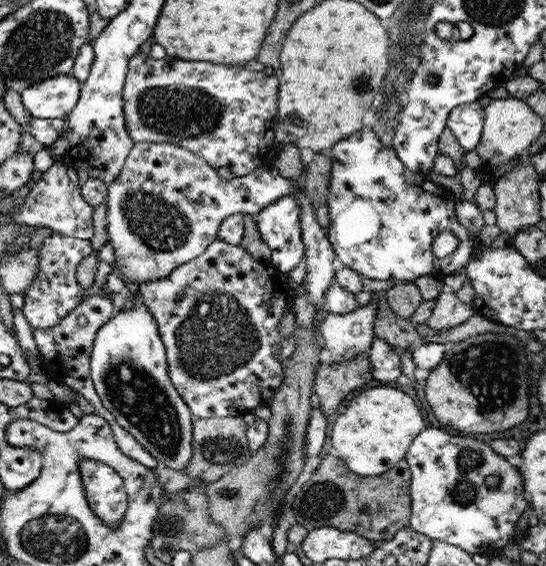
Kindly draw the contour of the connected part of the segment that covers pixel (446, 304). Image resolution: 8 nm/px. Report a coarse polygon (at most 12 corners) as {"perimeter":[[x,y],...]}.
{"perimeter":[[445,289],[435,299],[428,327],[448,330],[475,314],[456,292]]}

